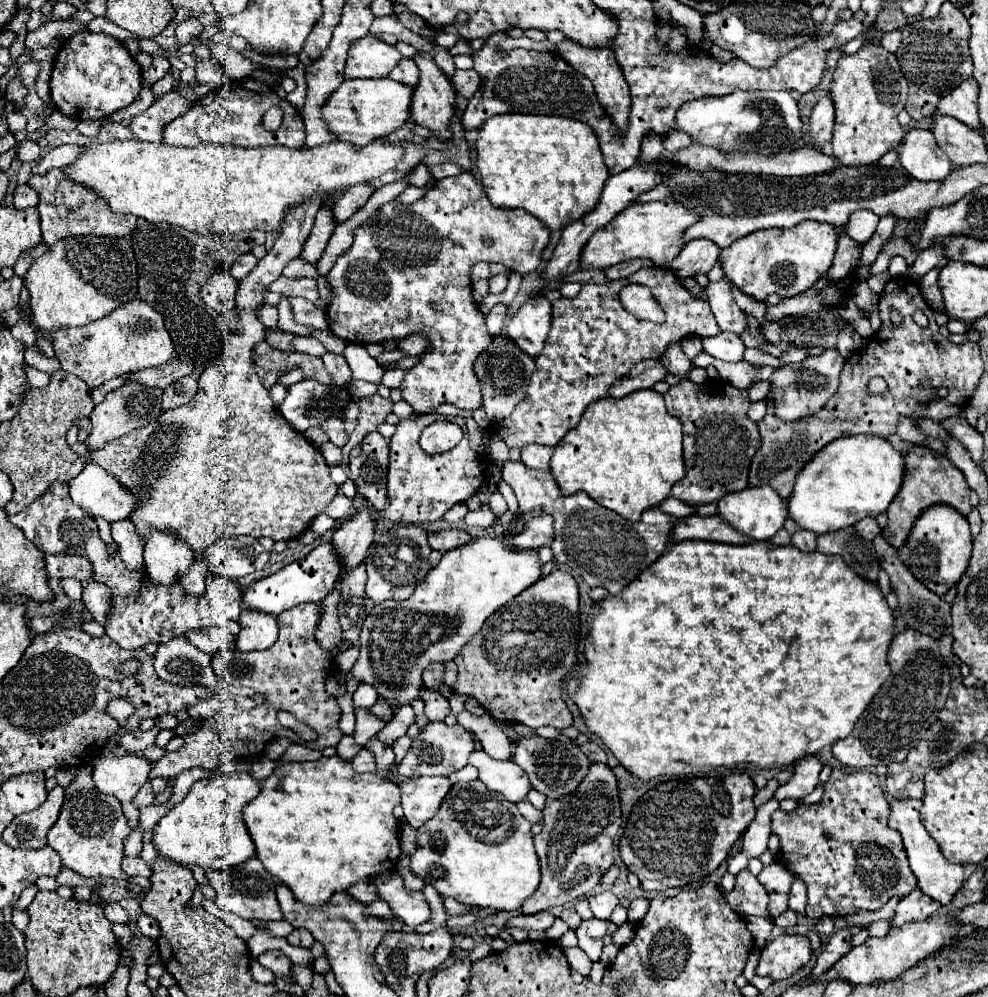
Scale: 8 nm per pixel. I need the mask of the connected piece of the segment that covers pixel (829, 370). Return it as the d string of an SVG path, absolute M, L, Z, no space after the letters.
M837 347L823 351L817 357L807 357L801 363L789 363L781 369L777 369L771 377L771 389L775 393L775 399L779 399L775 403L775 415L783 421L797 421L801 417L813 415L817 413L827 401L829 397L837 391L839 387L839 375L843 369L845 359L839 355Z

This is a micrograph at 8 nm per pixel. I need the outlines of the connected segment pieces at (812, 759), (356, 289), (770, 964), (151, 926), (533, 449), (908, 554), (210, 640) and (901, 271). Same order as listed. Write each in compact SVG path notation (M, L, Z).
M805 755L797 761L795 765L795 773L793 777L781 785L775 793L775 799L777 801L783 801L783 799L789 799L789 797L797 797L797 799L803 799L805 795L809 795L817 783L819 783L819 771L823 769L821 761L817 755Z
M459 173L457 177L441 179L435 189L411 205L397 201L385 203L371 221L355 229L353 237L351 249L337 259L325 277L335 295L325 309L329 331L357 345L399 341L421 331L429 337L431 345L419 365L407 371L401 385L403 401L413 407L415 415L431 413L443 403L451 403L459 409L481 407L481 385L473 373L473 365L491 345L491 335L487 333L479 307L471 301L471 265L477 261L497 261L511 271L527 275L539 267L541 253L551 241L551 231L523 209L495 209L475 175Z
M779 935L765 945L757 965L757 975L771 977L773 981L783 981L797 973L805 963L809 963L809 957L811 949L807 937Z
M141 915L141 917L137 919L137 923L139 923L139 929L141 929L143 935L147 935L147 937L151 937L151 939L157 939L157 935L159 935L159 925L157 925L157 921L155 921L153 917Z
M529 445L521 451L521 461L531 467L531 469L549 469L549 459L551 459L553 449L549 447L541 447L541 445Z
M933 505L915 521L907 543L899 549L909 571L937 595L945 595L965 573L971 557L971 533L967 519L949 505Z
M201 629L201 631L191 631L187 639L199 647L201 651L215 655L219 649L233 649L235 647L235 635L229 629Z
M893 257L893 259L891 259L889 273L891 273L891 277L893 277L893 279L895 279L895 277L905 277L905 275L907 275L907 271L909 271L909 267L907 267L907 263L905 263L905 261L901 261L901 257Z

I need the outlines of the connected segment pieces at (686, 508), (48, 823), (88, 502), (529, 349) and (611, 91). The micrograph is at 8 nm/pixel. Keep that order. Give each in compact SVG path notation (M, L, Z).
M675 497L665 499L665 501L659 505L659 509L663 509L663 513L669 513L669 515L673 515L673 517L677 517L677 519L689 517L689 515L697 513L697 507L695 507L695 505L685 505L683 501L679 501L679 499L675 499Z
M57 785L47 793L47 801L41 807L25 815L17 815L3 831L3 841L11 847L25 847L25 849L45 847L47 845L45 837L59 817L63 795L65 795L63 787Z
M85 465L85 469L69 481L69 493L73 503L83 507L91 517L103 517L107 521L127 519L139 505L141 497L125 489L113 475L99 465Z
M547 297L529 299L505 325L503 335L509 337L529 357L537 357L545 345L551 327L551 303Z
M563 39L561 43L557 43L557 53L571 65L575 67L579 73L583 73L585 77L589 77L593 81L593 87L597 91L597 97L603 105L603 109L607 111L607 115L613 119L613 123L619 129L627 127L627 117L629 117L629 85L617 65L615 53L613 49L585 49L583 45L577 45L575 41Z

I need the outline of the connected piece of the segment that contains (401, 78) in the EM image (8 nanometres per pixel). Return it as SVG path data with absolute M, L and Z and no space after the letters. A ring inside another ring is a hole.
M401 59L395 69L389 73L391 79L399 81L399 83L405 83L405 85L417 85L419 81L419 67L415 65L413 59Z

